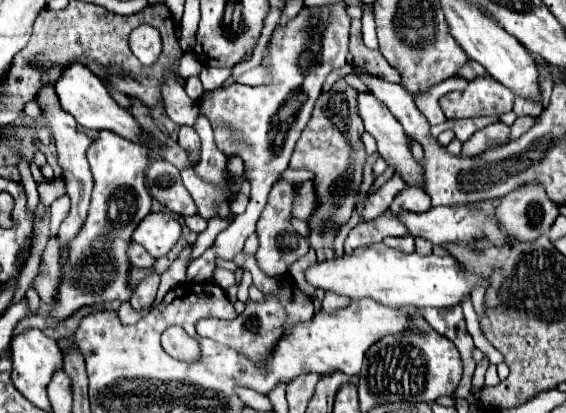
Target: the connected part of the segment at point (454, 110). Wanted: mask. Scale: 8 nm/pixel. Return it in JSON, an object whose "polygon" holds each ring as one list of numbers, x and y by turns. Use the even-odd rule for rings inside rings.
{"polygon":[[477,77,465,91,451,91,439,99,447,119,501,115,513,109,513,93,491,77]]}

